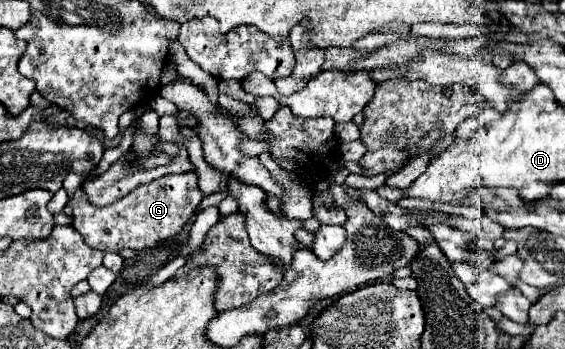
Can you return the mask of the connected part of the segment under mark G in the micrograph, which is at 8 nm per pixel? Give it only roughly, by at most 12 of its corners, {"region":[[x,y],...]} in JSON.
{"region":[[194,172],[102,208],[78,186],[74,226],[96,250],[154,248],[204,196]]}

